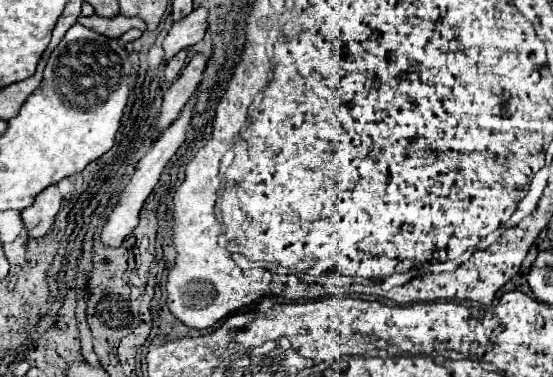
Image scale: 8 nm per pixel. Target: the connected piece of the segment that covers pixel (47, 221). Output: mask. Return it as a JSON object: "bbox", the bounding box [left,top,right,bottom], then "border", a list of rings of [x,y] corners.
{"bbox":[22,185,64,237],"border":[[[50,185],[36,197],[34,205],[30,205],[22,211],[22,221],[24,221],[30,237],[44,237],[52,229],[54,219],[56,219],[58,211],[62,209],[62,201],[64,201],[64,197],[60,195],[58,187]]]}

